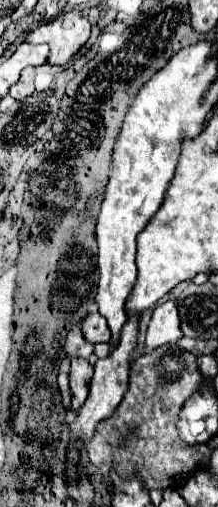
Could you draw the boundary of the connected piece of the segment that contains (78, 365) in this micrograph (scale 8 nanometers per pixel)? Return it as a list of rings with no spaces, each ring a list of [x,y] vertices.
[[[71,359],[71,409],[79,409],[91,387],[91,377],[93,377],[93,367],[85,359]]]

